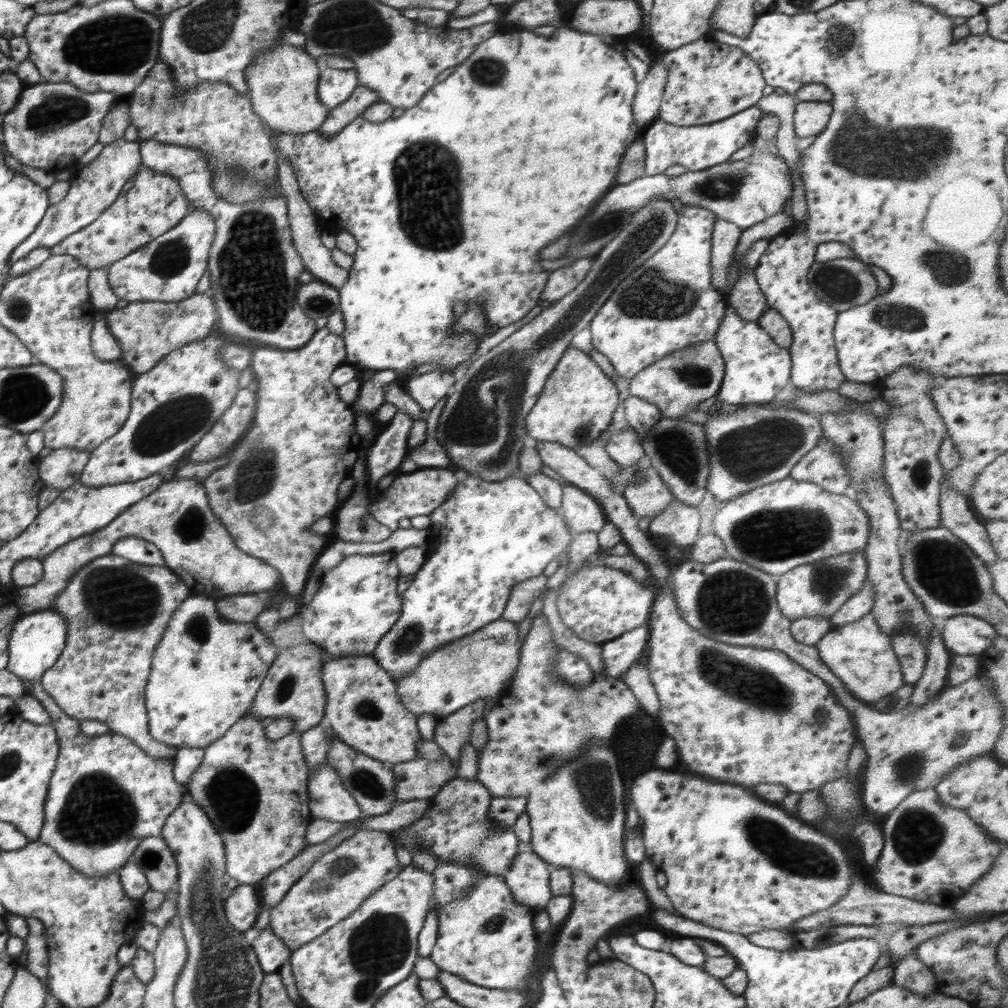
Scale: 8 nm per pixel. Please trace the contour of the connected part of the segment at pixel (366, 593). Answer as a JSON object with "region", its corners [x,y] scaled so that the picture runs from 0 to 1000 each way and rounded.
{"region":[[[393,547],[371,552],[347,552],[322,567],[317,571],[317,582],[310,596],[304,601],[300,599],[297,604],[296,610],[300,612],[297,628],[302,629],[310,638],[316,639],[325,649],[336,653],[367,649],[374,642],[377,633],[389,624],[399,609],[400,592],[393,586],[398,567],[392,554]]]}

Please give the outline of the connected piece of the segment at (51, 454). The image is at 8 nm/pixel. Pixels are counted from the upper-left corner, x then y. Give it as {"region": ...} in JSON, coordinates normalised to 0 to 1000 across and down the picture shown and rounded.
{"region":[[[74,444],[53,445],[40,452],[44,483],[64,487],[80,475],[89,448]]]}

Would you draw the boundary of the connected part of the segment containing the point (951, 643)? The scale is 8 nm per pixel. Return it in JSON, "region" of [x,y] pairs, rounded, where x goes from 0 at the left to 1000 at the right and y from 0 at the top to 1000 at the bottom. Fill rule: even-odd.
{"region":[[[951,610],[938,614],[935,623],[937,641],[947,650],[972,650],[989,632],[987,623],[968,611]]]}

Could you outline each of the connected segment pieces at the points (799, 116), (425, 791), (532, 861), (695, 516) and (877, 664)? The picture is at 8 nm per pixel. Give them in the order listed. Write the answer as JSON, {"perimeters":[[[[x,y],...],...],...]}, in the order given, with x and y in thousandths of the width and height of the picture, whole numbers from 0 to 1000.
{"perimeters":[[[[804,100],[790,104],[787,115],[788,130],[792,138],[813,134],[825,113],[822,101]]],[[[440,748],[437,756],[412,754],[391,758],[392,791],[394,798],[406,794],[427,793],[448,772],[452,772],[453,760]]],[[[514,846],[501,867],[502,879],[505,879],[513,897],[527,899],[534,905],[541,902],[549,890],[545,880],[544,856],[532,846]]],[[[672,495],[645,518],[645,531],[662,531],[671,542],[687,542],[690,536],[694,512],[691,502],[677,500]]],[[[863,608],[851,617],[824,623],[810,639],[813,653],[833,674],[842,687],[857,697],[869,697],[873,692],[896,681],[895,664],[892,662],[884,634],[871,621]]]]}

